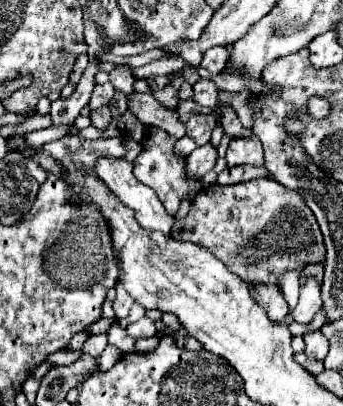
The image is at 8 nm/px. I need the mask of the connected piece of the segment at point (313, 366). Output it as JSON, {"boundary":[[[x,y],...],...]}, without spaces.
{"boundary":[[[301,352],[301,354],[295,354],[295,360],[297,360],[305,370],[309,370],[313,376],[319,374],[319,372],[323,370],[323,362],[319,362],[319,360],[311,360],[311,358],[307,358],[303,352]]]}

